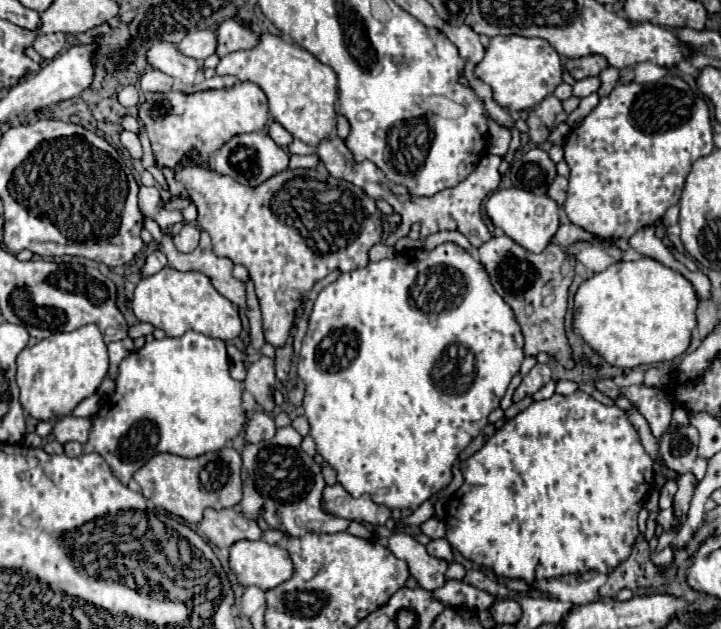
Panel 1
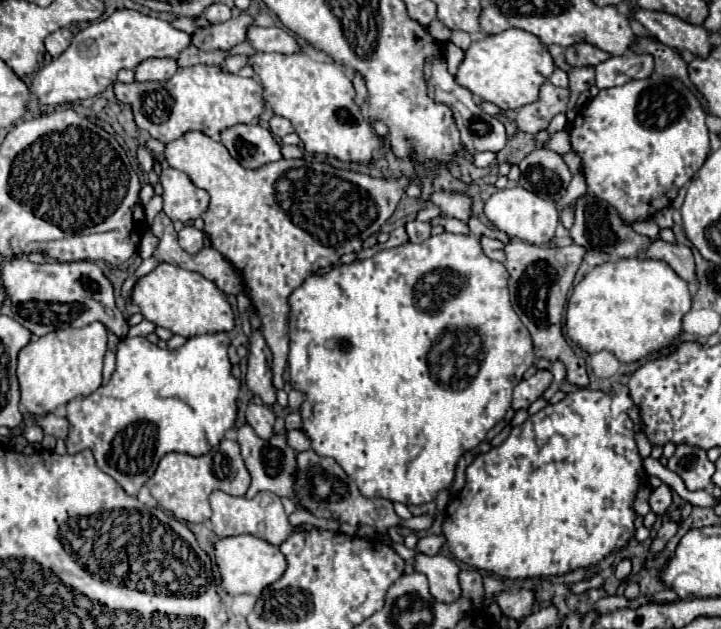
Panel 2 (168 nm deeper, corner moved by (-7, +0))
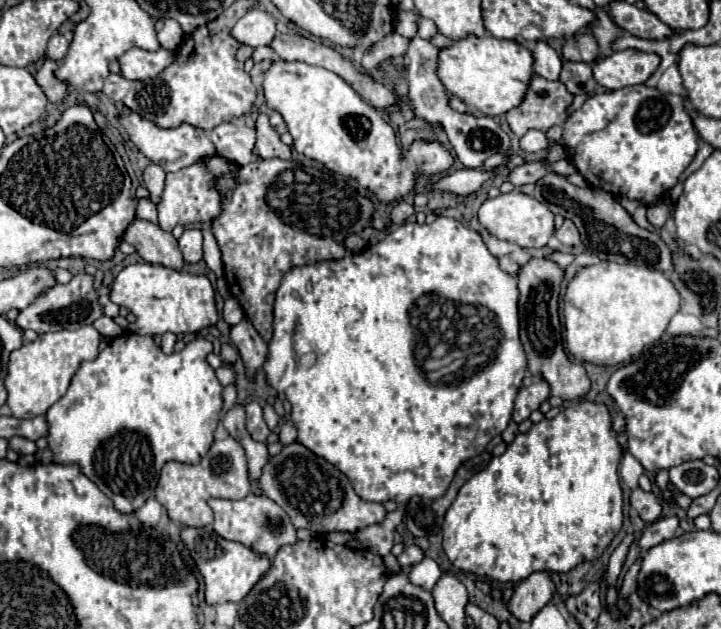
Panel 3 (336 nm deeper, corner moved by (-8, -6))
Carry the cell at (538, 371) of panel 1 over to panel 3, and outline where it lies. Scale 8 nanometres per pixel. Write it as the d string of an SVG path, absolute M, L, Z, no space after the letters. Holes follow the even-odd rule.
M536 378L528 388L520 388L516 400L514 400L514 414L512 420L514 422L522 422L526 420L534 410L540 408L540 404L550 396L550 388L546 380Z

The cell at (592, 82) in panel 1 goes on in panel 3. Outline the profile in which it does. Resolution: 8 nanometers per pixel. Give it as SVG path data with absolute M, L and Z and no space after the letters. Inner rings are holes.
M564 60L560 80L572 94L590 94L596 90L596 80L592 74L592 66L586 62L570 62Z

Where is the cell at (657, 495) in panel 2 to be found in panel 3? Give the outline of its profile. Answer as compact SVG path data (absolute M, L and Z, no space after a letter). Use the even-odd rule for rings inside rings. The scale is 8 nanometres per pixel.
M640 488L632 490L632 494L630 494L630 506L638 512L638 516L646 524L658 520L660 514L662 514L662 504L660 504L658 496L654 492L644 492Z

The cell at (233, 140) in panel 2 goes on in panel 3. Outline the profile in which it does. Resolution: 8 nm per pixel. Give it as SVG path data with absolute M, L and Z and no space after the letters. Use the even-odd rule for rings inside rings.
M224 122L210 130L210 140L216 152L240 166L256 162L252 148L256 144L254 128L248 128L244 122Z

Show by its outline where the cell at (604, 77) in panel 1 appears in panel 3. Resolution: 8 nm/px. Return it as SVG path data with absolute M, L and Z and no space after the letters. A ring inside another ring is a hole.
M640 50L612 52L610 56L594 64L594 78L600 86L618 90L624 86L644 84L660 64L658 54L646 54Z

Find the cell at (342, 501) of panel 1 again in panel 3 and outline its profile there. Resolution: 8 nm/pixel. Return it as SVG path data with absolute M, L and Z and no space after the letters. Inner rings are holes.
M300 442L286 444L286 446L282 446L282 450L276 456L268 458L268 462L264 464L262 474L258 478L258 486L268 498L272 498L276 504L280 504L284 508L284 512L294 520L296 528L306 528L306 530L312 530L312 532L356 532L356 530L362 530L370 524L382 522L384 516L386 516L386 510L384 510L382 504L364 502L354 492L350 480L334 464L316 456L314 452L310 452Z

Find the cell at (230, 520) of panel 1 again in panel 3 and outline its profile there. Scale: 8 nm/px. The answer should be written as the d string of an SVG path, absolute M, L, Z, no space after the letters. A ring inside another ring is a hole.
M250 494L242 500L222 500L210 498L208 506L214 510L214 532L226 540L240 542L254 552L274 558L278 548L286 544L296 544L296 528L290 522L290 516L268 496L264 494Z

